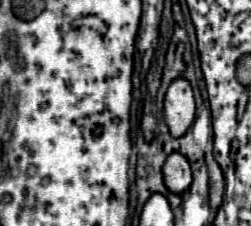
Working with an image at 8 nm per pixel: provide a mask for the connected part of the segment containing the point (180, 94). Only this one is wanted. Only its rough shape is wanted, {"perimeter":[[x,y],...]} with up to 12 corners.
{"perimeter":[[188,80],[170,84],[164,120],[174,138],[194,122],[194,94]]}

